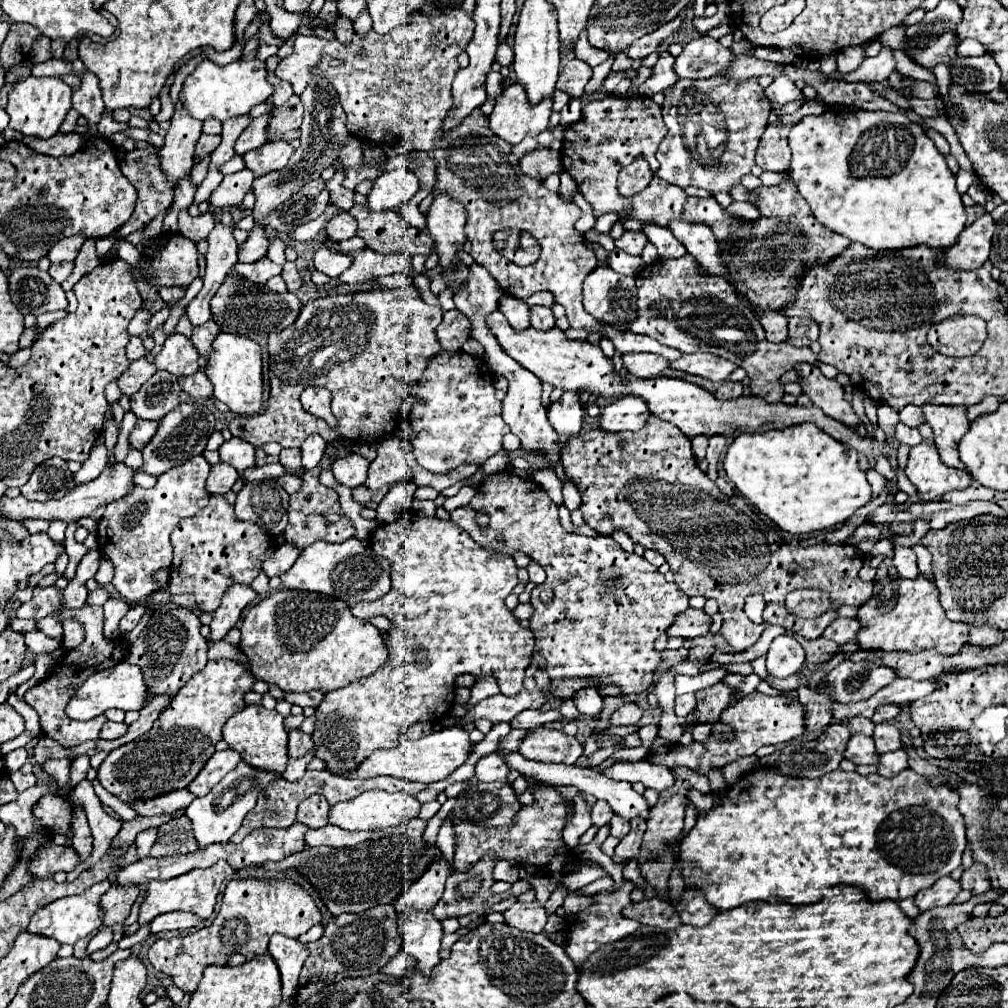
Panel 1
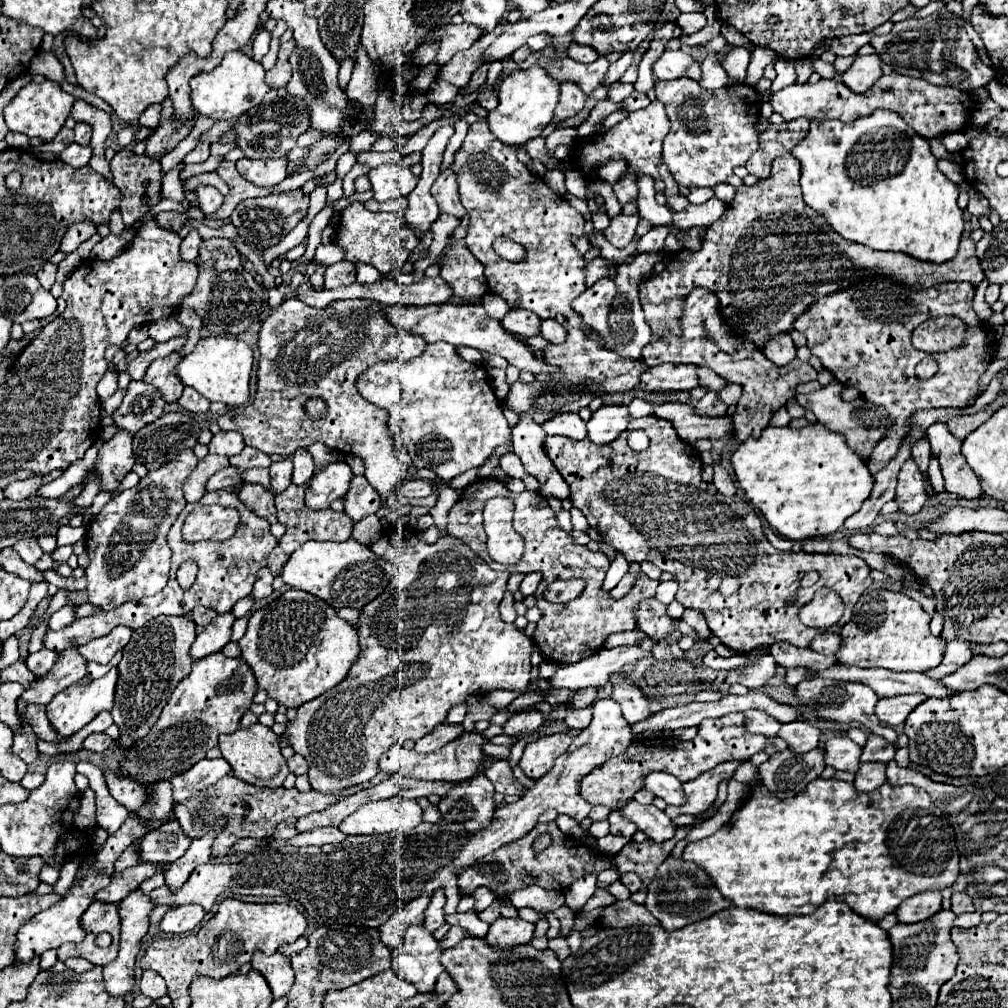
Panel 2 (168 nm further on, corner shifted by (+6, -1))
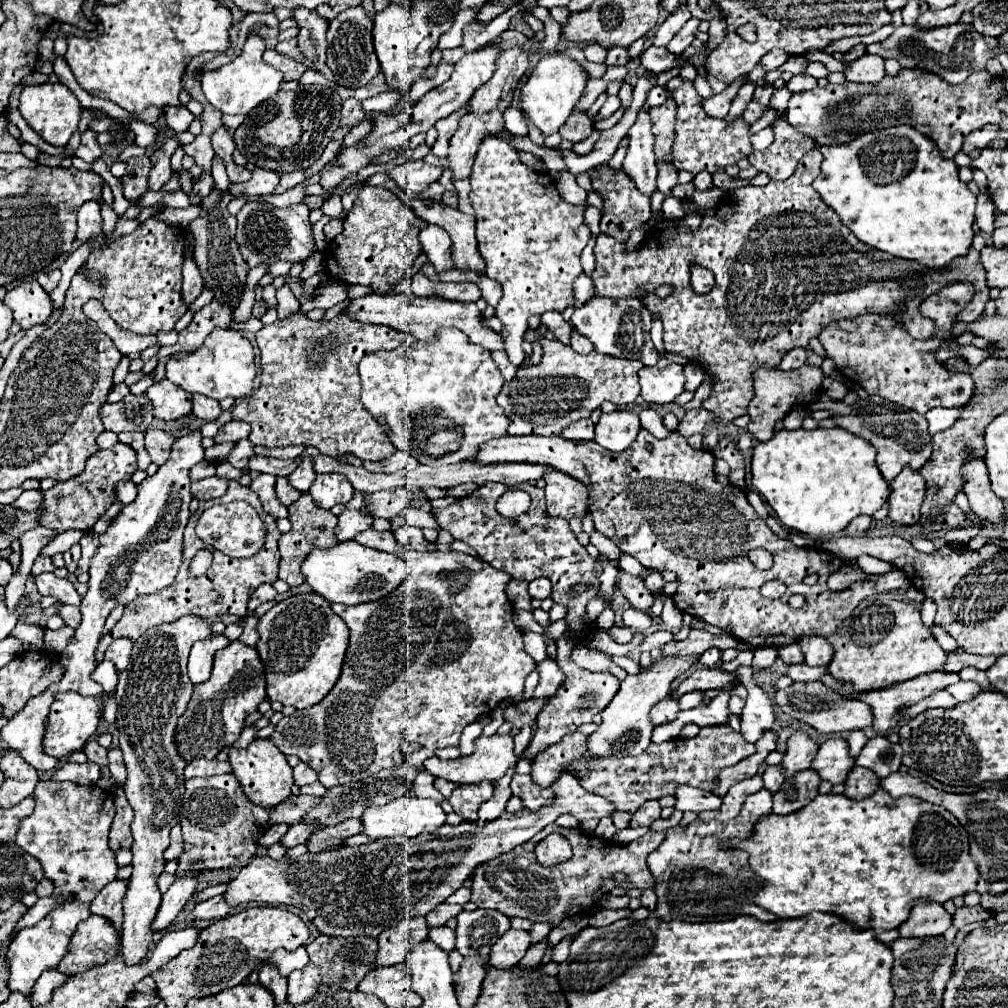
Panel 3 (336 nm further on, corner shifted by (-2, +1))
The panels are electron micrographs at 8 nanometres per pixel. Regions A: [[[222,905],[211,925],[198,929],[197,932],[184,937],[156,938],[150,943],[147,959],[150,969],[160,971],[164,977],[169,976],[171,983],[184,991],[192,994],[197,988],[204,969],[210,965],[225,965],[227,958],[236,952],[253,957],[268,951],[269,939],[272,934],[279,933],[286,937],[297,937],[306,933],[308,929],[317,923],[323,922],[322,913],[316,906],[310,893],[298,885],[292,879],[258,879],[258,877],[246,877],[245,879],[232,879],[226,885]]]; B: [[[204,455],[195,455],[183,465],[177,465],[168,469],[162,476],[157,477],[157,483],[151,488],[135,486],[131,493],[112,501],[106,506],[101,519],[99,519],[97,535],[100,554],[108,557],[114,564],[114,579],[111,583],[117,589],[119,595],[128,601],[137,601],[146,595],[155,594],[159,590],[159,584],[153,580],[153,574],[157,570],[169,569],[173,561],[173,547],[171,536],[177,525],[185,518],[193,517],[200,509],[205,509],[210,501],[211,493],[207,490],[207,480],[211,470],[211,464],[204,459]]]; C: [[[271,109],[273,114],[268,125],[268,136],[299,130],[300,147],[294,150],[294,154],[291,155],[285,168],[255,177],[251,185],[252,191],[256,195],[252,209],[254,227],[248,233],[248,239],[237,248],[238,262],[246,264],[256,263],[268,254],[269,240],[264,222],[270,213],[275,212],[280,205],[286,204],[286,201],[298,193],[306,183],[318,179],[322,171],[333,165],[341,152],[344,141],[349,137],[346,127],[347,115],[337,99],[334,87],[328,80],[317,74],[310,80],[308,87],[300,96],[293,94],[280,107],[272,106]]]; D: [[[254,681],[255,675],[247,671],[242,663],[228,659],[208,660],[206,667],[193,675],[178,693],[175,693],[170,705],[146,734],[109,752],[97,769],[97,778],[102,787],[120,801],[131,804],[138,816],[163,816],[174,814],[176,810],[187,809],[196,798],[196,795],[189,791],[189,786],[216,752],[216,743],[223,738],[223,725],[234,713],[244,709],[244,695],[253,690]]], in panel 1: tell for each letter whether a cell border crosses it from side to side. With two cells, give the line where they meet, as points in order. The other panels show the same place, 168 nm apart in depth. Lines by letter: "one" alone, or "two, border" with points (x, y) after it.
A: one
B: one
C: two, border (300, 96), (303, 112), (299, 129)
D: two, border (188, 788), (170, 790), (148, 800), (138, 800), (131, 804)

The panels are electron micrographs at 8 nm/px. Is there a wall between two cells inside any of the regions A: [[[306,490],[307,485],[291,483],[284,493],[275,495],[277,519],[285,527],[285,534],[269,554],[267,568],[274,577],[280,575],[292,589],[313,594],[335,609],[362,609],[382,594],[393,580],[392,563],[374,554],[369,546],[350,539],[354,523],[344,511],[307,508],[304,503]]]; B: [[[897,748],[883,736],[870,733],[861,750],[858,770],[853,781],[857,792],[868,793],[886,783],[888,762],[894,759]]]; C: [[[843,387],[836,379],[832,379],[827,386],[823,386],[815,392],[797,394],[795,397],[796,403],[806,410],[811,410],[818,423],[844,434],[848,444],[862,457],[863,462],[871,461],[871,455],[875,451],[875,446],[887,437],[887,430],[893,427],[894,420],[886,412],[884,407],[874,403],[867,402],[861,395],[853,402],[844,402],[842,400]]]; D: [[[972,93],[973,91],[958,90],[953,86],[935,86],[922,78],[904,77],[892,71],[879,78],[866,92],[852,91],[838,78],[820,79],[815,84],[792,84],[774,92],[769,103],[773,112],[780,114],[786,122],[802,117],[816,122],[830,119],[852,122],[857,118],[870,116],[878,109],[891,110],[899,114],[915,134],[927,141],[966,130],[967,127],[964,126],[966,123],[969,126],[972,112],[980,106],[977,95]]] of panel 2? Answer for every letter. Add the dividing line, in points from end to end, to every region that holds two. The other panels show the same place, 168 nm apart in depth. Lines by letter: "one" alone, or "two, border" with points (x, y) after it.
A: two, border (349, 539), (305, 541), (289, 556), (279, 571), (280, 574)
B: two, border (861, 763), (882, 761), (886, 765)
C: one
D: one

